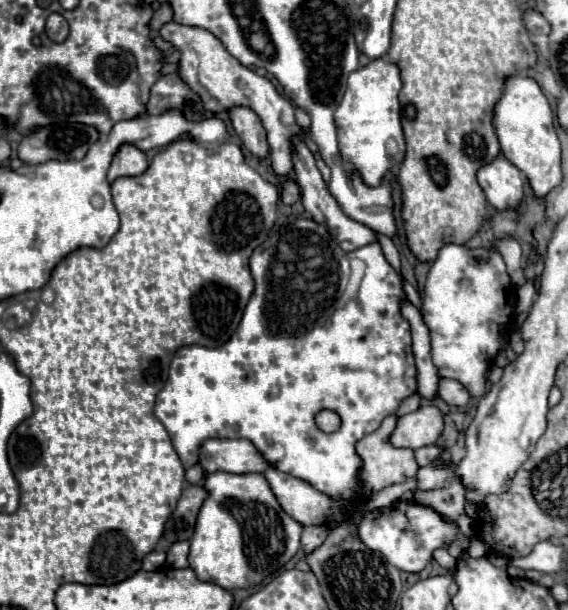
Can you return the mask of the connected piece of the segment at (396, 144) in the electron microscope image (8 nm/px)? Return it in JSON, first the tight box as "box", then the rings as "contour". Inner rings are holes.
{"box":[334,58,404,186],"contour":[[[386,58],[370,60],[366,66],[348,76],[346,94],[334,112],[338,126],[338,142],[342,156],[356,166],[368,186],[378,186],[380,180],[392,170],[392,160],[404,160],[404,136],[400,126],[400,70]]]}

